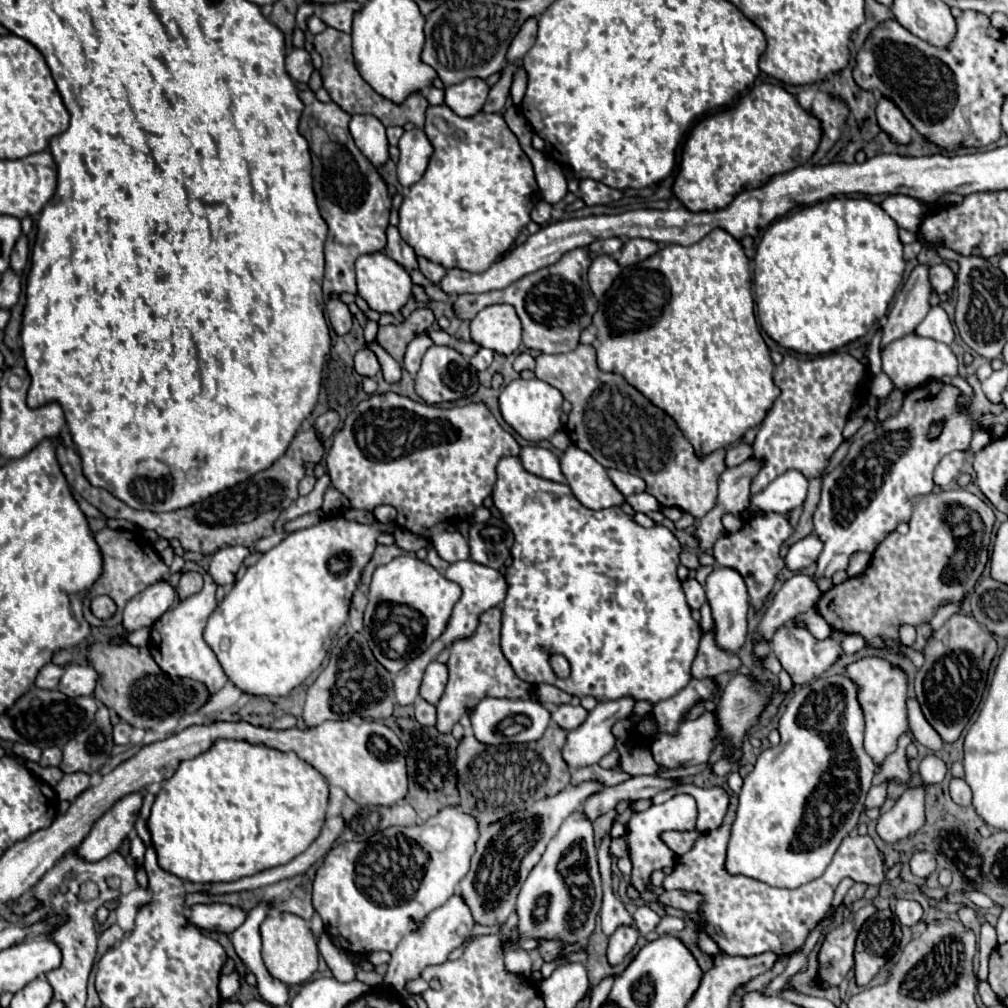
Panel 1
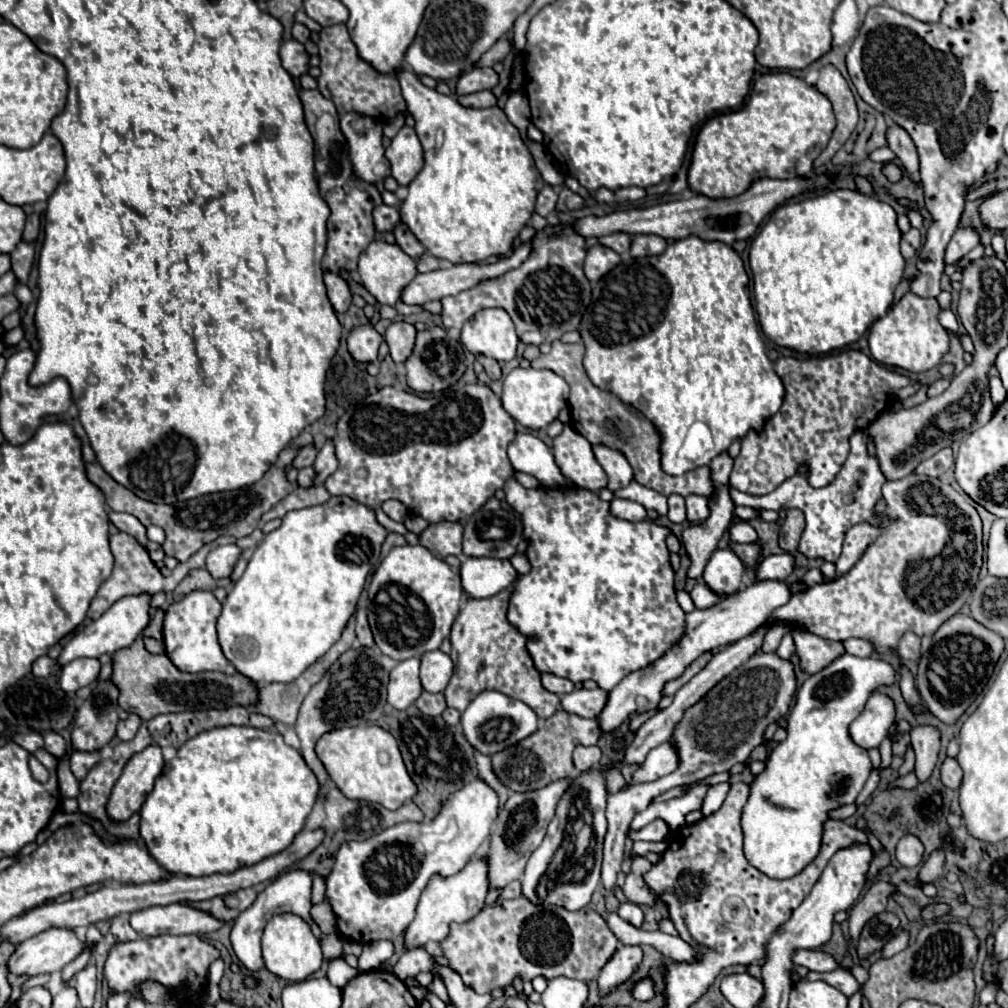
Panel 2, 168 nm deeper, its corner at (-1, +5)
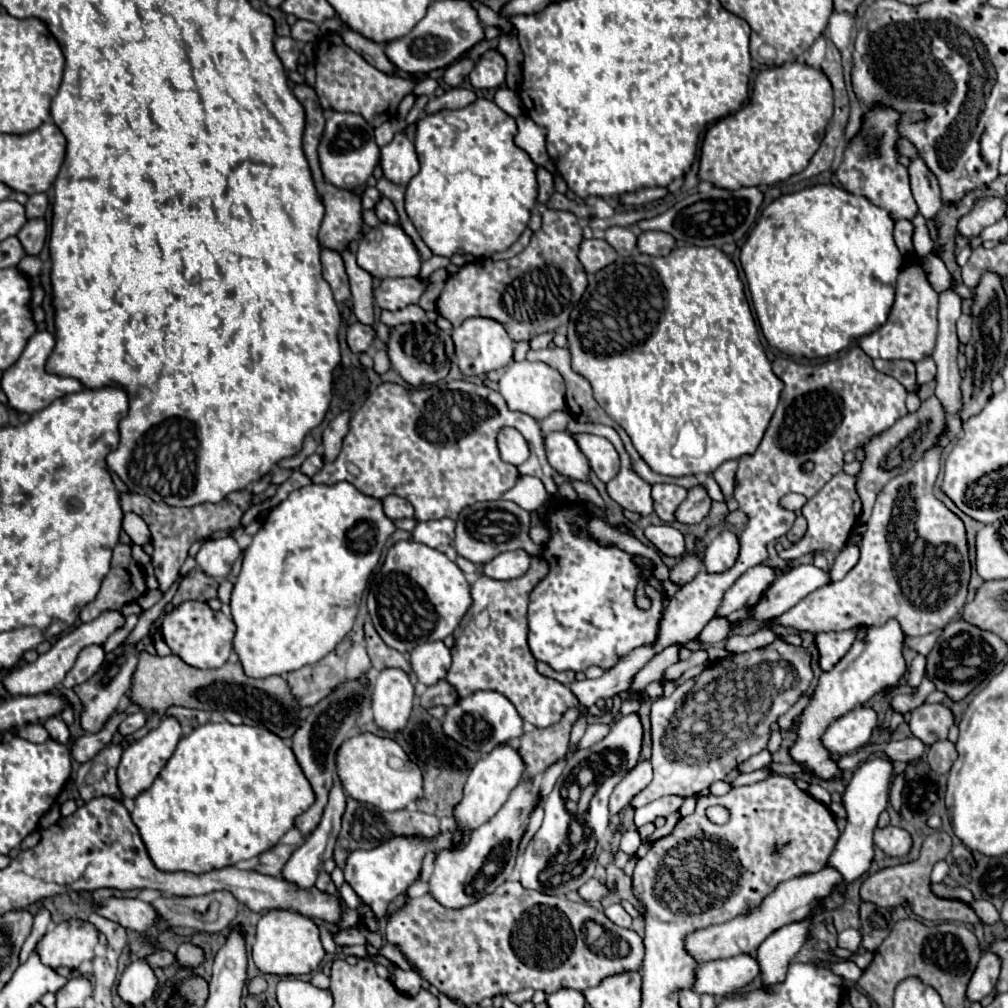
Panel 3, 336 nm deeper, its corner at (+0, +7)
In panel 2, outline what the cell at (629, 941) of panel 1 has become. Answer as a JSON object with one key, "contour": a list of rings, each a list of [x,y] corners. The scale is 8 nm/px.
{"contour":[[[619,946],[613,952],[611,960],[601,968],[601,974],[597,980],[599,990],[609,992],[617,984],[625,982],[633,974],[633,970],[641,962],[641,958],[643,958],[643,952],[639,946]]]}

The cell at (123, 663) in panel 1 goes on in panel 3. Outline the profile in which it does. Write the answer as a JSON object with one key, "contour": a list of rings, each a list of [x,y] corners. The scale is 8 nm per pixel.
{"contour":[[[148,652],[138,654],[138,668],[134,672],[134,686],[130,690],[132,702],[142,706],[144,714],[148,716],[146,726],[136,732],[134,736],[142,736],[148,730],[154,730],[166,710],[170,706],[186,706],[196,710],[234,710],[240,716],[248,716],[250,720],[264,724],[270,732],[276,732],[280,738],[288,740],[300,728],[302,720],[298,714],[302,712],[302,704],[298,698],[292,696],[288,682],[282,676],[270,676],[264,680],[256,680],[244,674],[240,662],[226,662],[222,668],[214,670],[200,670],[188,666],[176,654],[170,656],[152,656]]]}

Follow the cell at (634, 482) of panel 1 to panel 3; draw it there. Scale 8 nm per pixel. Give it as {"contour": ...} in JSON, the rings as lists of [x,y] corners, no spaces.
{"contour":[[[572,434],[572,436],[580,452],[588,458],[590,468],[596,472],[596,476],[602,482],[610,482],[616,476],[616,466],[620,466],[620,462],[616,462],[614,446],[606,438],[594,434]]]}

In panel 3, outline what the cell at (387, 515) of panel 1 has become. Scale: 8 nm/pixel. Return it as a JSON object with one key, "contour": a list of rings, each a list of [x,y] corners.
{"contour":[[[386,496],[382,500],[384,504],[384,512],[388,518],[398,520],[398,518],[412,518],[414,516],[414,508],[408,500],[400,498],[400,496]]]}

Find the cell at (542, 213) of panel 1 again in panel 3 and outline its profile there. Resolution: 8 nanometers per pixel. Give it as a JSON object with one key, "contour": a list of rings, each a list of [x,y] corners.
{"contour":[[[538,168],[538,170],[536,170],[536,178],[538,178],[538,202],[546,204],[548,198],[554,194],[552,174],[550,174],[546,168]]]}

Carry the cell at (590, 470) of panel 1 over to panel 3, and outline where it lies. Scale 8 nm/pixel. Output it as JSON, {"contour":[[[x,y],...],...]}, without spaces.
{"contour":[[[550,432],[544,436],[544,450],[548,464],[562,476],[572,480],[588,480],[588,460],[580,454],[576,440],[568,432]]]}

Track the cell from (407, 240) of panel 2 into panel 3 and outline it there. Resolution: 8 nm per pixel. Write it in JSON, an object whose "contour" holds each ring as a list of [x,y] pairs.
{"contour":[[[380,198],[378,204],[374,206],[374,212],[378,216],[380,222],[392,222],[392,224],[398,224],[398,214],[396,214],[396,208],[394,204],[388,200],[388,198]]]}

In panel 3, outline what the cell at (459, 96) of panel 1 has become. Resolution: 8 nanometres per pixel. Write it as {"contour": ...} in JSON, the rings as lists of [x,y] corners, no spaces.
{"contour":[[[488,50],[476,60],[470,72],[470,82],[474,88],[498,88],[504,84],[506,58],[498,50]]]}

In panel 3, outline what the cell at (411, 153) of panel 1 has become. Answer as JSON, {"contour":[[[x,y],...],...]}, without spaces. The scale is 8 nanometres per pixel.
{"contour":[[[398,132],[390,144],[380,148],[380,166],[384,170],[384,178],[406,186],[420,170],[414,142],[406,134]]]}

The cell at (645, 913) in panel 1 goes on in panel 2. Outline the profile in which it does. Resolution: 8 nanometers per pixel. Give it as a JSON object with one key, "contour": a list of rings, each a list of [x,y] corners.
{"contour":[[[623,902],[619,908],[617,908],[617,914],[621,918],[625,918],[627,922],[631,922],[633,926],[641,926],[645,922],[645,912],[641,910],[641,906],[633,904],[633,902]]]}

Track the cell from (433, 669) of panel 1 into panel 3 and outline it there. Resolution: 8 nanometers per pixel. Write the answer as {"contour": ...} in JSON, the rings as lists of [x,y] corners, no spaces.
{"contour":[[[426,642],[410,652],[412,672],[426,686],[432,686],[438,680],[446,678],[450,662],[450,650],[444,646],[444,642]]]}

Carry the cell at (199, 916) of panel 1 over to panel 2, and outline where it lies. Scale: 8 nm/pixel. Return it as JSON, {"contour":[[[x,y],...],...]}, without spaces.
{"contour":[[[179,902],[133,912],[129,922],[143,936],[209,934],[209,932],[219,930],[225,924],[209,912],[197,910],[187,904],[179,904]]]}

